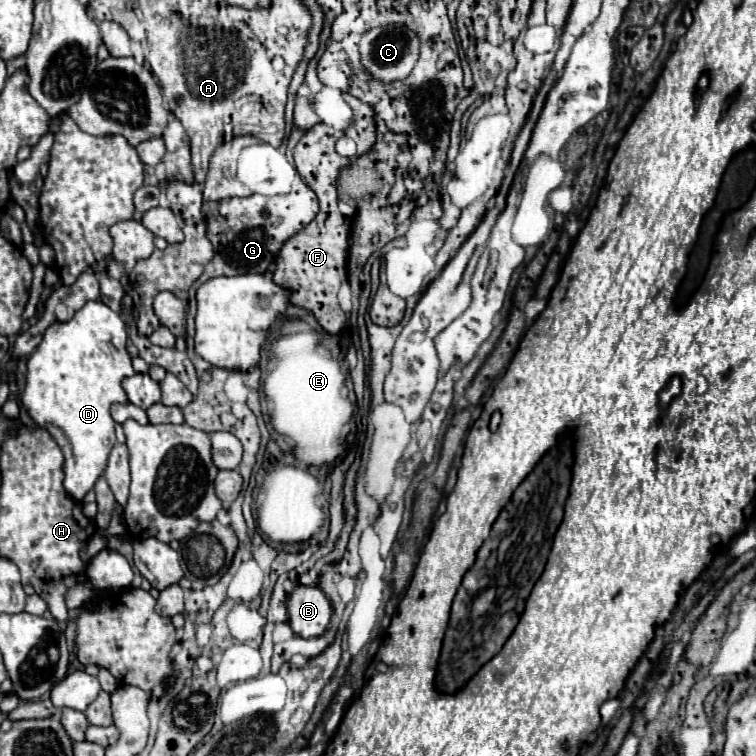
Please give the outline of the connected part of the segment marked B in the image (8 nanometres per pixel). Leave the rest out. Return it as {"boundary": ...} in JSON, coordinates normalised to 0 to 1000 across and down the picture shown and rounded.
{"boundary":[[[394,774],[384,784],[378,803],[381,803],[384,829],[394,843],[402,845],[426,840],[439,816],[439,800],[421,776]]]}

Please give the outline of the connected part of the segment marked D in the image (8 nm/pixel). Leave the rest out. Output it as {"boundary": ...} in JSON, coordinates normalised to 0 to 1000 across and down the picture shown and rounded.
{"boundary":[[[116,398],[93,425],[87,425],[87,427],[69,427],[69,430],[58,438],[58,446],[56,446],[53,456],[50,456],[50,459],[42,464],[42,470],[37,472],[37,493],[34,493],[34,515],[32,515],[32,520],[29,520],[29,536],[34,538],[37,549],[42,552],[42,557],[45,557],[50,565],[58,565],[58,560],[61,560],[61,562],[71,562],[71,565],[79,567],[79,570],[69,570],[69,575],[74,578],[77,589],[82,591],[82,599],[85,599],[85,623],[87,623],[87,644],[85,644],[85,647],[90,649],[90,655],[93,655],[98,663],[111,660],[111,655],[124,644],[127,634],[130,634],[130,631],[138,626],[138,620],[140,620],[140,610],[143,610],[146,594],[153,589],[151,554],[146,552],[146,536],[148,536],[148,533],[169,533],[169,525],[167,525],[167,520],[164,520],[164,515],[161,515],[161,501],[177,496],[172,470],[169,470],[169,464],[164,462],[167,448],[169,448],[169,443],[167,443],[167,430],[164,430],[161,419],[159,419],[153,411],[148,411],[143,403],[138,403],[135,398]]]}

